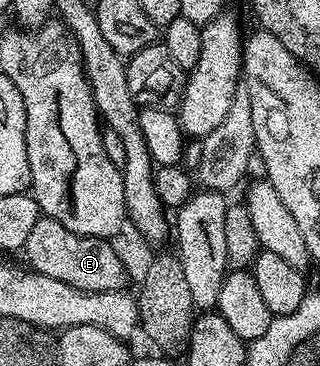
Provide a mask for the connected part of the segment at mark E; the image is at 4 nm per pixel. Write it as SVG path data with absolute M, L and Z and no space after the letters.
M38 217L35 228L27 236L27 244L23 247L23 255L28 269L34 274L51 276L51 280L63 280L63 284L71 284L71 288L91 292L107 292L119 290L126 285L127 277L123 264L115 254L112 241L104 238L88 238L71 232L71 228L63 228L59 220Z

